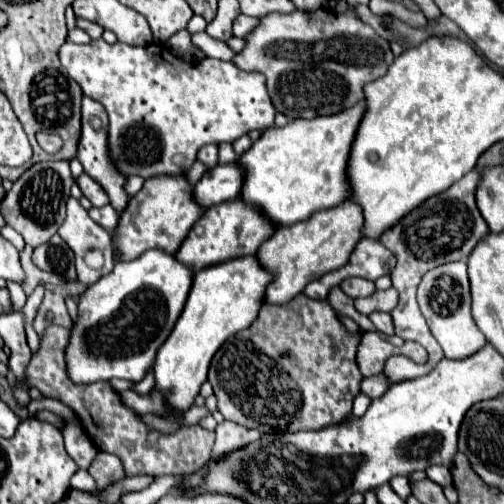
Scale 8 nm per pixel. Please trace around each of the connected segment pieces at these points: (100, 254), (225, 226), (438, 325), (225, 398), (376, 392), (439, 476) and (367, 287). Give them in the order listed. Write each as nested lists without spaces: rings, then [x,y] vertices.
[[[74,197],[68,199],[68,215],[66,215],[66,221],[62,223],[62,227],[58,229],[58,233],[68,243],[68,247],[74,251],[75,267],[78,271],[78,281],[80,283],[92,285],[94,281],[100,279],[100,275],[106,275],[106,273],[112,271],[112,267],[114,267],[114,249],[112,249],[110,233],[104,231],[96,221],[92,221],[92,217],[80,205],[78,199],[74,199]]]
[[[232,199],[220,205],[214,205],[204,211],[204,215],[196,221],[196,225],[190,229],[188,237],[184,239],[182,247],[176,251],[176,261],[190,267],[194,273],[206,267],[212,267],[216,263],[224,263],[234,257],[246,257],[254,255],[258,247],[274,233],[272,223],[260,215],[260,211],[240,199]]]
[[[464,261],[444,263],[430,269],[424,275],[422,283],[418,285],[418,305],[428,321],[432,335],[440,343],[444,357],[466,359],[486,345],[484,335],[478,331],[470,315],[470,285],[468,285],[468,273]]]
[[[304,293],[296,295],[292,301],[288,301],[286,305],[264,305],[256,317],[256,321],[244,329],[238,331],[236,335],[232,335],[214,355],[212,363],[210,363],[210,371],[208,371],[208,381],[214,387],[214,395],[218,399],[218,411],[224,415],[224,419],[234,421],[238,425],[244,427],[254,427],[260,433],[296,433],[296,431],[304,431],[304,429],[322,429],[328,425],[336,425],[340,423],[344,417],[350,415],[352,411],[352,401],[360,391],[360,379],[364,379],[360,375],[360,369],[356,365],[356,349],[360,345],[360,331],[358,333],[350,333],[336,317],[336,313],[332,311],[330,303],[324,299],[308,299]]]
[[[384,373],[366,377],[366,379],[362,381],[362,393],[366,393],[370,399],[380,397],[388,387],[390,387],[390,383],[388,383],[388,377],[386,377]]]
[[[430,465],[430,467],[426,469],[426,475],[428,475],[434,483],[440,483],[442,487],[452,483],[450,471],[448,471],[448,467],[444,467],[444,465]]]
[[[350,277],[350,279],[344,279],[342,281],[342,291],[346,293],[346,295],[350,295],[350,297],[368,297],[368,295],[372,295],[374,291],[376,291],[376,285],[372,283],[372,281],[368,281],[368,279],[360,279],[360,277]]]

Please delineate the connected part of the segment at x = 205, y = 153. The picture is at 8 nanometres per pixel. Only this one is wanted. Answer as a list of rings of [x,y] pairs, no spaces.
[[[216,145],[202,147],[202,149],[198,151],[198,161],[204,163],[208,169],[216,167],[216,165],[218,165],[218,147],[216,147]]]

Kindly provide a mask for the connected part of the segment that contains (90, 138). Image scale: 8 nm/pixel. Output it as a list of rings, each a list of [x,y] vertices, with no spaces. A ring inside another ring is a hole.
[[[84,97],[84,99],[82,99],[82,133],[80,133],[80,143],[78,143],[78,153],[76,153],[76,157],[78,157],[78,161],[82,163],[84,171],[104,187],[104,191],[106,191],[108,197],[110,197],[112,207],[118,209],[118,211],[122,211],[122,209],[126,207],[126,203],[128,203],[128,195],[124,193],[126,177],[120,175],[120,173],[114,169],[114,165],[110,163],[108,143],[106,143],[106,137],[108,137],[106,127],[108,127],[108,115],[106,115],[104,107],[102,107],[98,101],[94,101],[94,99],[90,99],[90,97]]]

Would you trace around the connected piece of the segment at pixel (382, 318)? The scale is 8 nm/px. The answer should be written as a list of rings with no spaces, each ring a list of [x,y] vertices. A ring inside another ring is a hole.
[[[373,312],[369,315],[370,320],[374,323],[378,331],[387,333],[387,335],[394,334],[394,325],[390,313]]]

